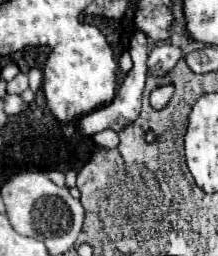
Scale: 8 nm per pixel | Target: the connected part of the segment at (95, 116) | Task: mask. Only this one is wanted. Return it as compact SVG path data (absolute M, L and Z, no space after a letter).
M135 29L133 31L133 37L131 37L131 45L129 45L129 53L133 57L133 69L127 73L125 81L121 83L121 87L117 89L117 95L111 103L107 105L101 105L99 109L91 111L91 113L85 113L83 117L77 119L77 129L83 133L83 135L93 135L93 133L99 133L103 129L113 129L113 131L119 131L123 129L125 125L133 123L137 117L139 117L139 111L141 111L141 93L143 93L143 87L145 87L145 79L147 79L147 67L145 67L145 59L147 59L147 37L141 29Z

